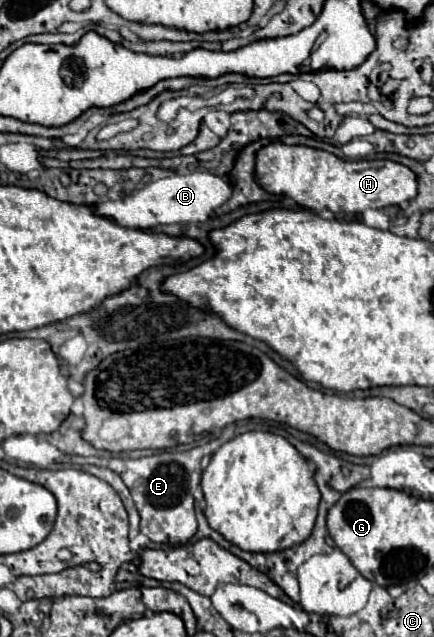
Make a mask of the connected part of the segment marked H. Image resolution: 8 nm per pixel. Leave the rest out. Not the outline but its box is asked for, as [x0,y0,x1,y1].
[254,140,418,214]

